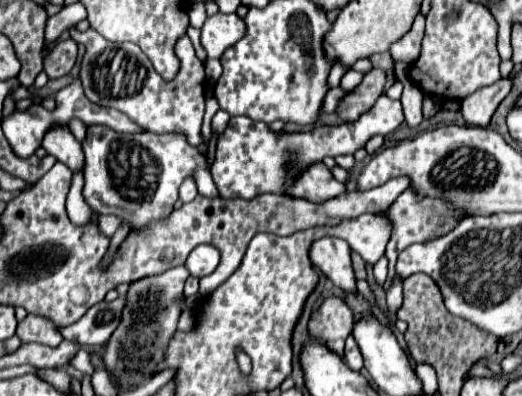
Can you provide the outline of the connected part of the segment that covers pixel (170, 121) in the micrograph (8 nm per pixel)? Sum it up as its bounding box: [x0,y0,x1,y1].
[70,25,206,147]

